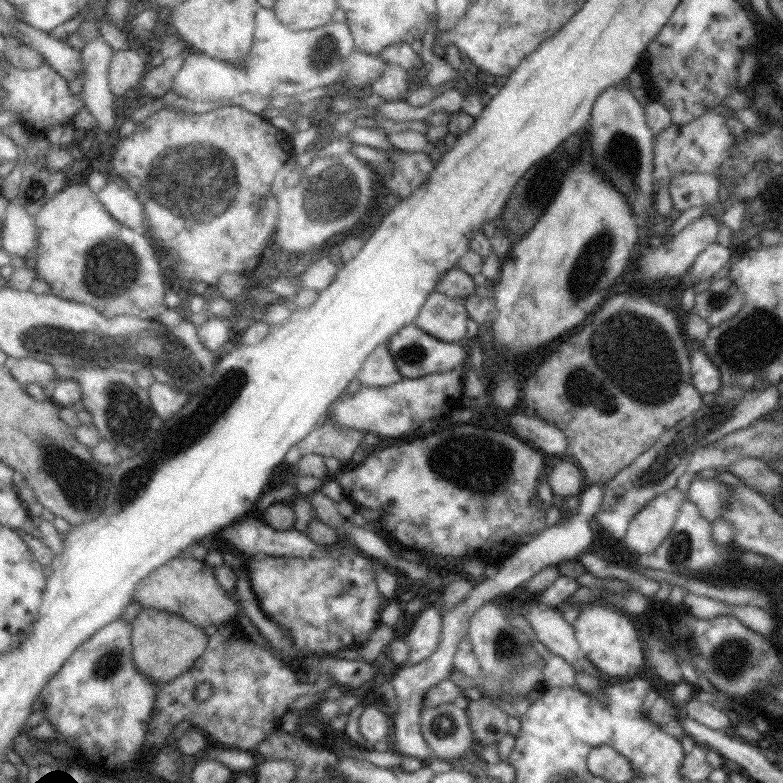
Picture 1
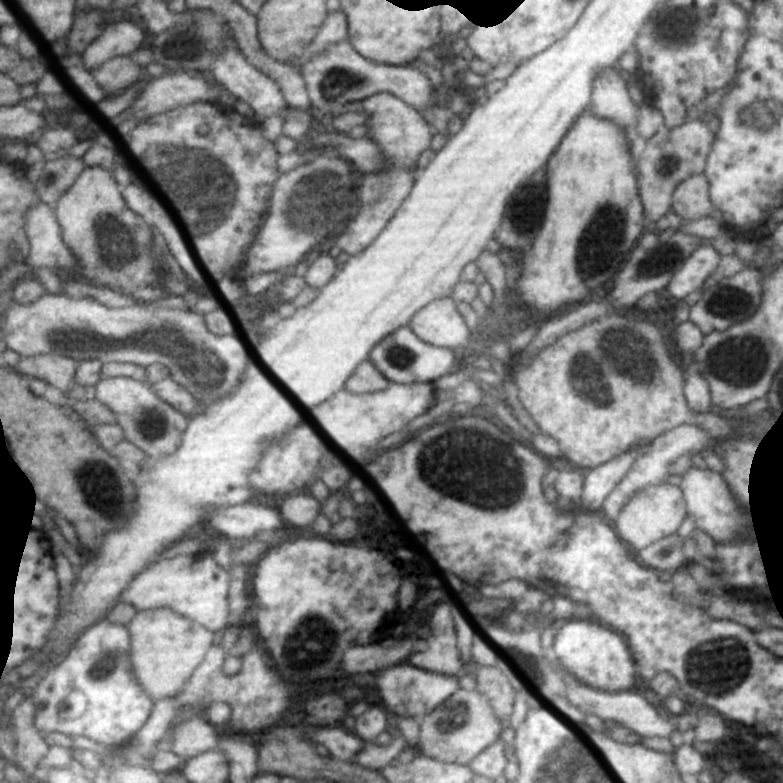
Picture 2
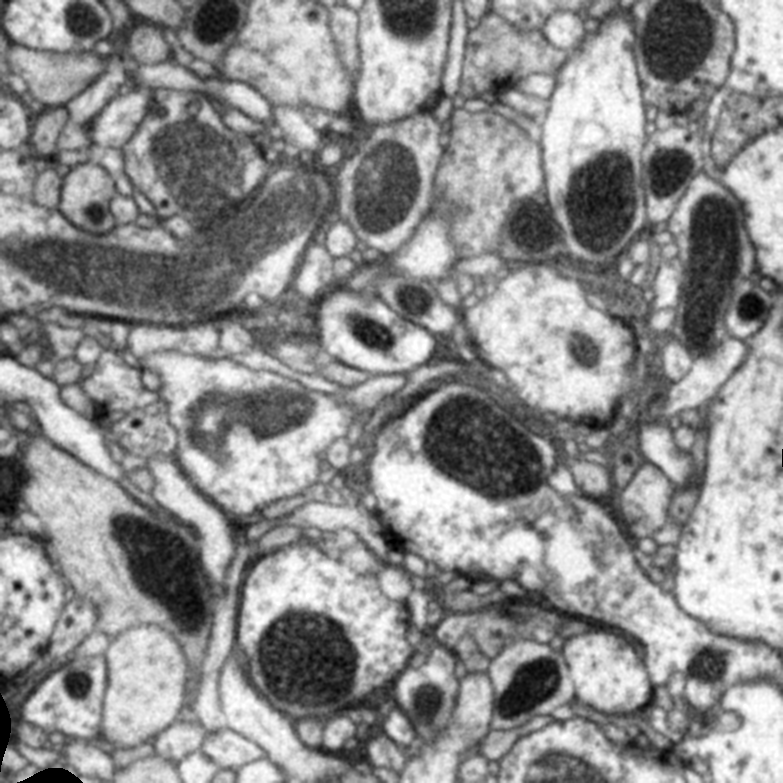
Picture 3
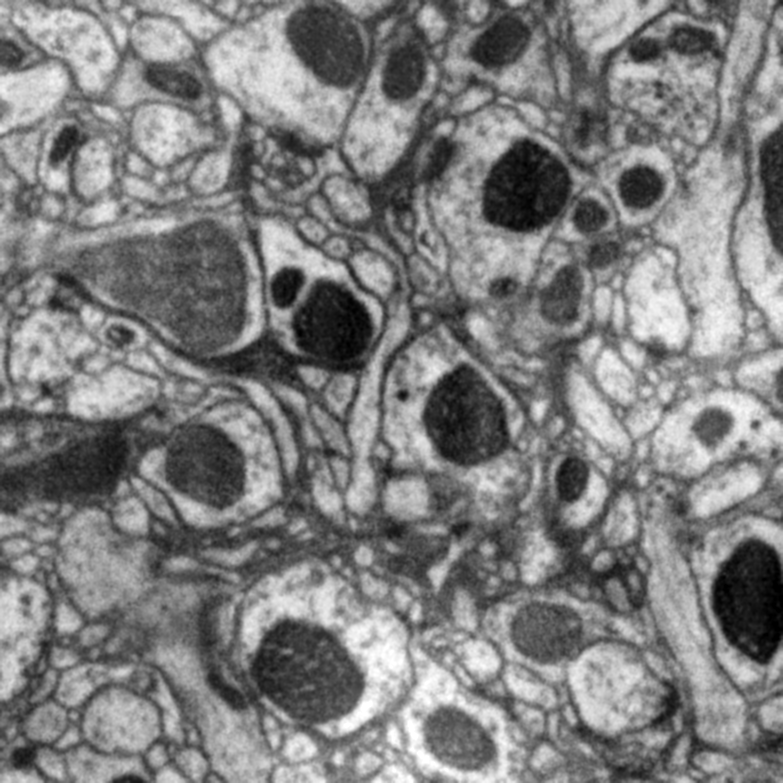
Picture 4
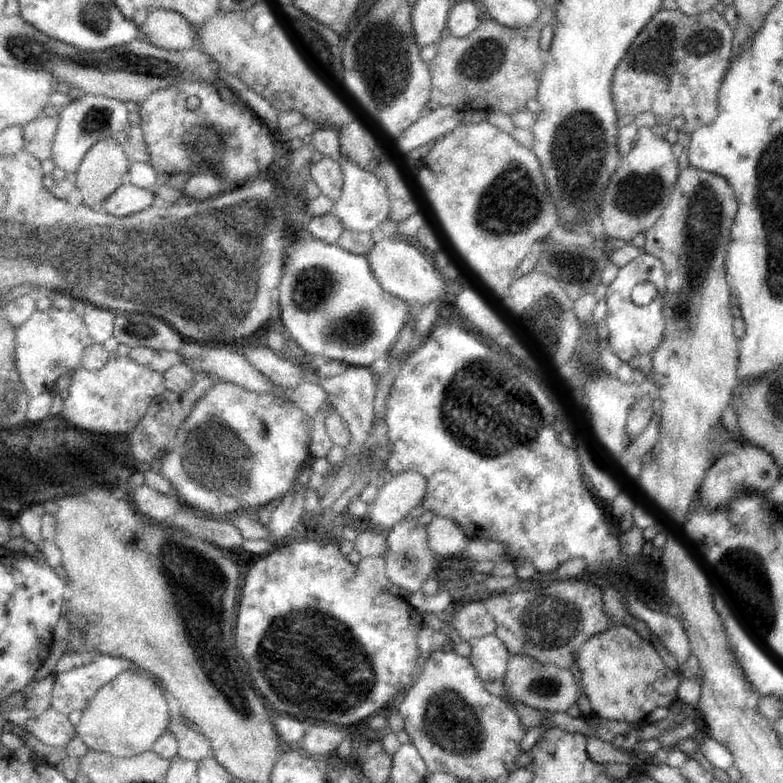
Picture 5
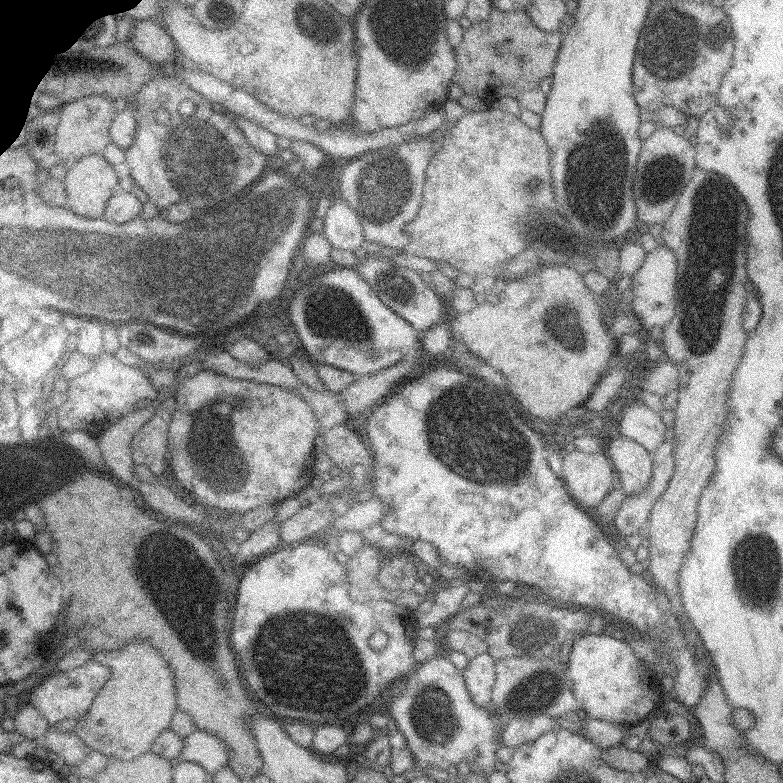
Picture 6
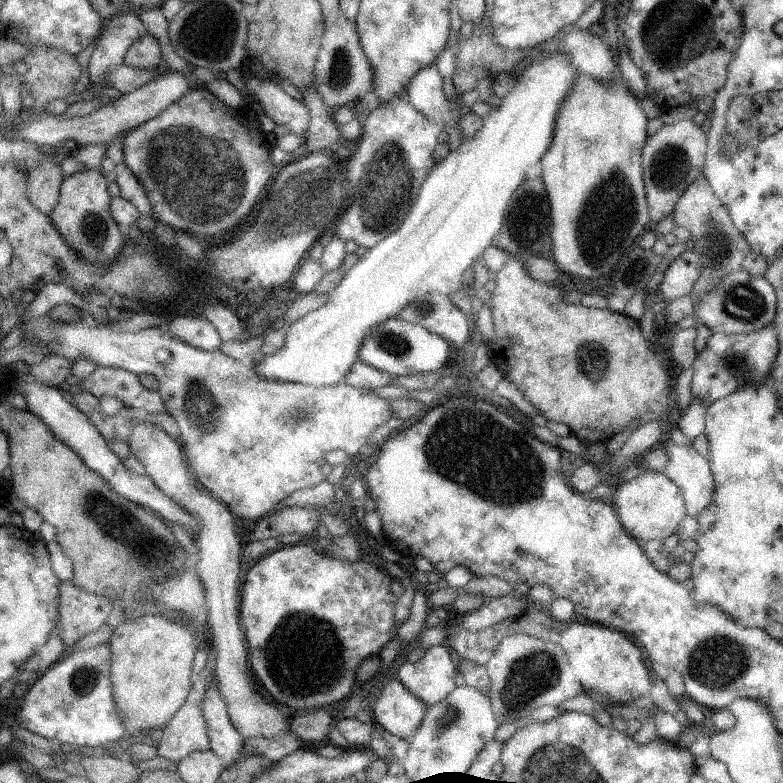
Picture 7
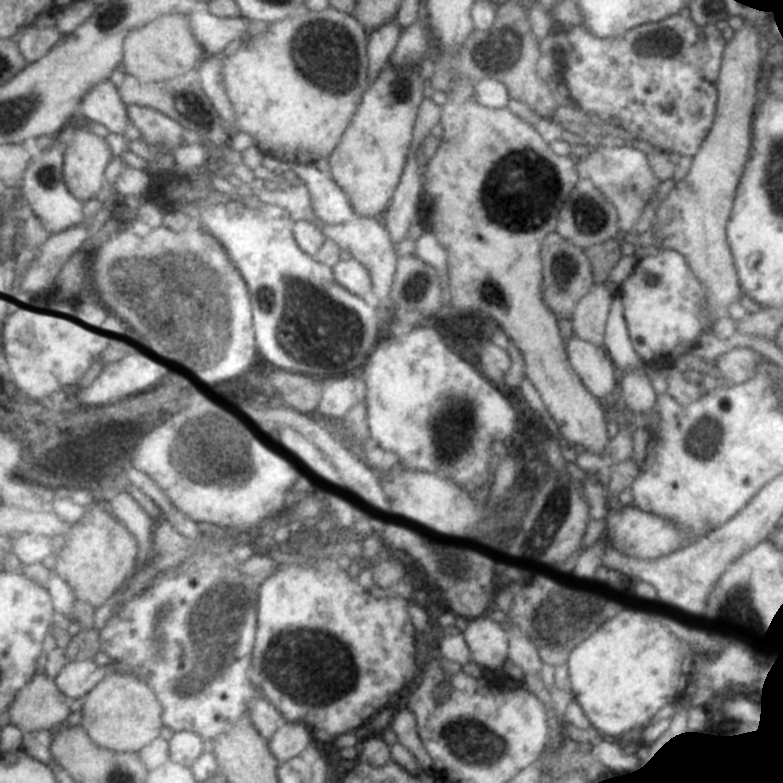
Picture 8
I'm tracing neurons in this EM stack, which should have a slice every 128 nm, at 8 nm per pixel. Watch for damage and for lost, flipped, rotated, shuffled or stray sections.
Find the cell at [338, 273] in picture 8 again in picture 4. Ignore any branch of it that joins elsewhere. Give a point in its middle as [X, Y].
[375, 273]

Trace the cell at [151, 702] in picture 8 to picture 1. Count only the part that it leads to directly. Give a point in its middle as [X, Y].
[166, 647]

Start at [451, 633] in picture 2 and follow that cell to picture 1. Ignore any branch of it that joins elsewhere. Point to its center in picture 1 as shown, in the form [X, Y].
[424, 637]

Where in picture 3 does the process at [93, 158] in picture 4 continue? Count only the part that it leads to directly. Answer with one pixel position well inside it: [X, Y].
[88, 191]

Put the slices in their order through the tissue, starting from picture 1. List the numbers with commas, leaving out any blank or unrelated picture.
1, 2, 7, 3, 6, 5, 4, 8

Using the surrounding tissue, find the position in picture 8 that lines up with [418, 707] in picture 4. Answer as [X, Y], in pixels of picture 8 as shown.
[423, 697]

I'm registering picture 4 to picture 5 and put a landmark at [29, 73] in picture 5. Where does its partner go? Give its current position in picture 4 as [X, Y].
[22, 79]

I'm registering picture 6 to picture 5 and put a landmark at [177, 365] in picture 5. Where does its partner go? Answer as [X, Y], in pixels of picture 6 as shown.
[170, 370]

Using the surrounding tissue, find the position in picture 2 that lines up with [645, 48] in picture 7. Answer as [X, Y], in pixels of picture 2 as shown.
[642, 50]

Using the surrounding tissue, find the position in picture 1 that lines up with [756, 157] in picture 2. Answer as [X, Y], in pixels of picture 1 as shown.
[759, 155]

